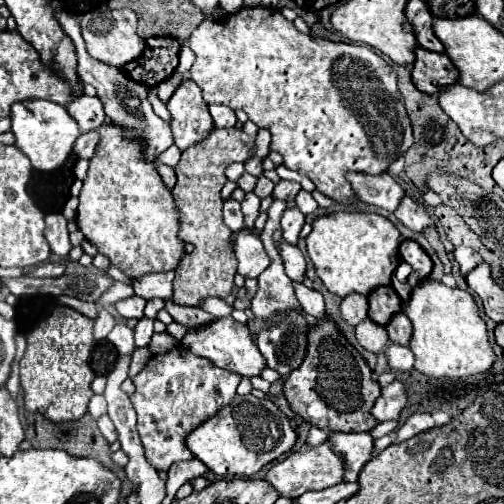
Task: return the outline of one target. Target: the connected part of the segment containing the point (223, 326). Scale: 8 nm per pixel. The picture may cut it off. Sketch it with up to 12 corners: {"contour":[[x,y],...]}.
{"contour":[[213,319],[181,343],[243,377],[265,367],[245,323]]}

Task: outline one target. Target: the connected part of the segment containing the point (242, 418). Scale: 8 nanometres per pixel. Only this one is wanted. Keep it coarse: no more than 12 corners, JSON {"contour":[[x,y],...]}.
{"contour":[[235,397],[185,439],[217,475],[249,477],[297,441],[269,399]]}

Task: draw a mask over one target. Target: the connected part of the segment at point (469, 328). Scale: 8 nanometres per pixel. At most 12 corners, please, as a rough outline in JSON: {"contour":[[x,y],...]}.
{"contour":[[419,243],[393,277],[415,369],[467,377],[495,361],[469,291],[431,279]]}

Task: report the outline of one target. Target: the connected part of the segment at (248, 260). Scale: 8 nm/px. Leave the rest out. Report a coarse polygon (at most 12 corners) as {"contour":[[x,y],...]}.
{"contour":[[249,229],[235,235],[233,249],[243,277],[269,267],[261,239]]}

